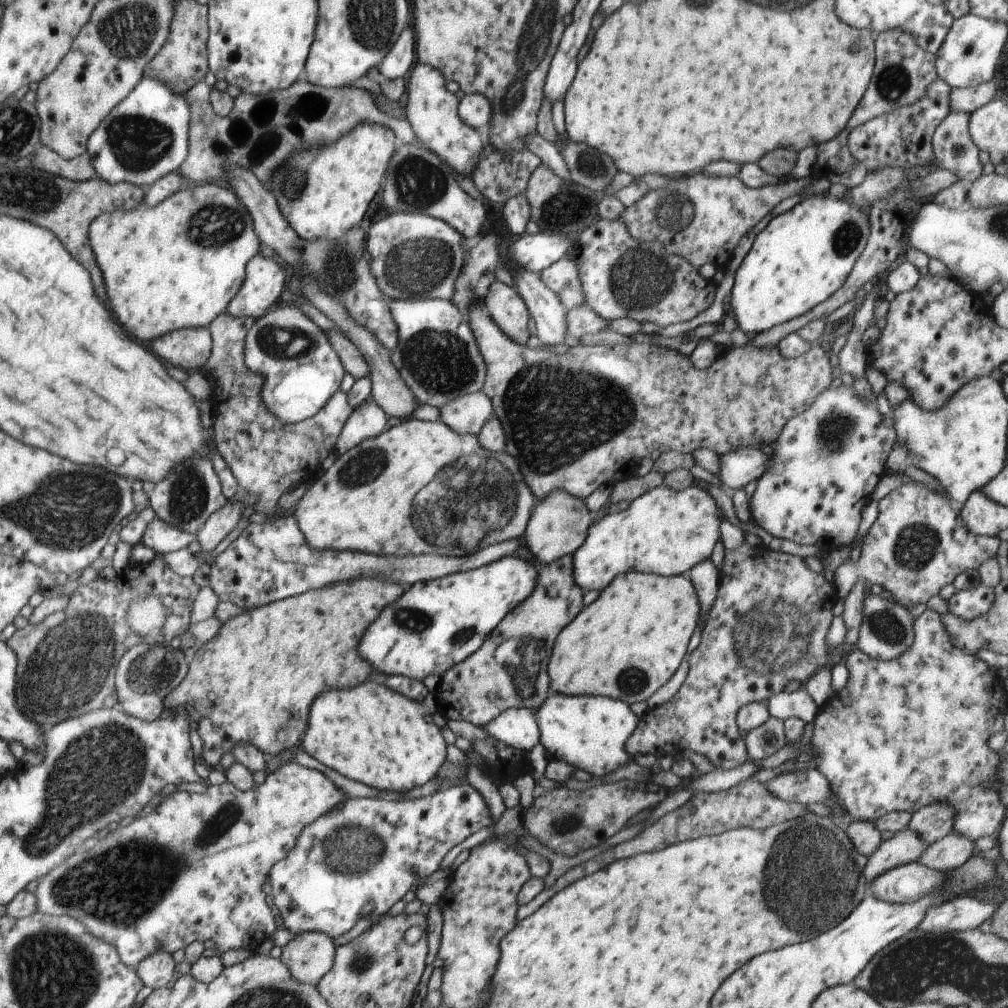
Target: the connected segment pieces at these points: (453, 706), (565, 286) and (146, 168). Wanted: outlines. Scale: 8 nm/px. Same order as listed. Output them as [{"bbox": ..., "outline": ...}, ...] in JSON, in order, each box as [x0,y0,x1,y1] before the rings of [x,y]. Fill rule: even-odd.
[{"bbox":[432,554,584,728],"outline":[[[573,554],[563,556],[560,560],[555,560],[550,564],[539,568],[537,585],[534,592],[523,600],[515,609],[512,609],[498,623],[498,626],[486,637],[482,646],[465,658],[461,663],[449,668],[439,680],[439,685],[434,690],[432,696],[436,712],[442,714],[447,721],[466,720],[476,726],[484,728],[491,720],[509,708],[539,708],[551,692],[551,680],[549,677],[548,664],[555,645],[557,636],[562,629],[570,624],[580,614],[584,608],[583,593],[578,584],[575,583],[573,575]],[[519,642],[517,660],[511,664],[503,666],[494,659],[494,651],[500,644],[512,644]]]},{"bbox":[539,255,586,310],"outline":[[[572,255],[562,257],[539,275],[545,286],[558,296],[566,310],[586,305],[579,268]]]},{"bbox":[89,77,189,188],"outline":[[[146,77],[130,92],[130,100],[110,112],[110,120],[94,131],[89,159],[96,176],[110,184],[127,182],[149,188],[166,174],[178,171],[189,153],[188,98],[166,81]]]}]

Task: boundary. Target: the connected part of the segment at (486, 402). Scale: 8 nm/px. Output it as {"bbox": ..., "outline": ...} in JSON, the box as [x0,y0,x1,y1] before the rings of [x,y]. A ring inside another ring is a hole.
{"bbox":[439,392,494,434],"outline":[[[478,392],[457,396],[453,401],[447,402],[439,408],[440,420],[458,434],[477,434],[482,430],[486,421],[494,414],[492,401],[484,394]]]}

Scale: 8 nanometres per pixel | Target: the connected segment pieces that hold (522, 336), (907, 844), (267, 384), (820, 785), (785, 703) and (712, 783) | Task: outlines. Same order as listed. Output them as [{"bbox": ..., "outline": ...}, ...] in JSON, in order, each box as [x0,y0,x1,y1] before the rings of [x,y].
[{"bbox":[485,279,529,345],"outline":[[[495,279],[485,298],[485,308],[502,332],[516,344],[526,345],[529,310],[514,286]]]},{"bbox":[864,827,930,884],"outline":[[[910,827],[896,831],[892,838],[881,842],[869,856],[864,876],[869,884],[891,868],[916,862],[930,845]]]},{"bbox":[245,302,344,423],"outline":[[[294,302],[281,303],[255,321],[245,339],[245,365],[252,378],[262,379],[261,400],[283,423],[313,417],[340,389],[344,367],[329,336]]]},{"bbox":[765,768,834,805],"outline":[[[812,768],[806,771],[781,773],[765,785],[780,800],[805,805],[826,802],[834,795],[828,779],[818,769]]]},{"bbox":[767,686,820,723],"outline":[[[804,686],[791,694],[785,691],[775,694],[767,701],[767,707],[772,717],[783,721],[790,716],[796,716],[808,723],[814,721],[820,712],[820,707],[814,703]]]},{"bbox":[689,760,762,793],"outline":[[[750,760],[733,769],[714,769],[705,775],[697,774],[689,788],[696,793],[724,792],[740,781],[752,778],[752,775],[760,769],[762,768]]]}]

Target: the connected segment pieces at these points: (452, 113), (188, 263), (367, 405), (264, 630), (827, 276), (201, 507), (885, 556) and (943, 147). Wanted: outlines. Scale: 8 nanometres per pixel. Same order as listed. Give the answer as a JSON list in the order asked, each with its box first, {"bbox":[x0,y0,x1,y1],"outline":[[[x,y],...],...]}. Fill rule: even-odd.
[{"bbox":[406,63,482,174],"outline":[[[417,63],[407,83],[408,102],[406,116],[418,137],[418,144],[438,155],[454,172],[470,174],[478,167],[482,152],[482,138],[475,128],[468,126],[458,112],[459,99],[447,89],[447,80],[442,73],[427,64]]]},{"bbox":[89,182,260,338],"outline":[[[220,182],[197,183],[190,187],[185,185],[154,208],[120,209],[93,220],[89,240],[93,252],[98,252],[102,272],[106,272],[108,298],[120,312],[124,324],[126,314],[132,312],[140,336],[156,338],[186,327],[208,328],[218,315],[228,311],[230,302],[245,282],[249,260],[259,254],[260,248],[260,237],[252,226],[252,214],[248,214],[249,209],[238,197],[226,186],[220,186]]]},{"bbox":[335,399,389,455],"outline":[[[372,399],[361,402],[348,417],[344,428],[341,430],[335,452],[338,455],[348,452],[354,446],[358,446],[363,440],[374,438],[386,430],[386,422],[389,417]]]},{"bbox":[164,579,407,766],"outline":[[[354,579],[354,582],[346,583],[346,581],[344,581],[332,587],[311,590],[310,592],[300,594],[300,596],[286,597],[261,607],[243,611],[241,614],[228,619],[212,639],[206,641],[204,644],[199,644],[199,648],[190,663],[190,672],[185,676],[185,679],[170,692],[164,702],[167,712],[189,708],[195,700],[204,702],[204,698],[214,704],[214,706],[212,706],[213,712],[208,718],[199,716],[199,727],[197,730],[204,742],[200,759],[202,759],[206,765],[210,764],[214,766],[218,764],[223,754],[230,750],[232,751],[234,747],[242,743],[253,744],[258,750],[266,754],[267,757],[278,754],[282,752],[282,750],[286,750],[286,748],[292,748],[298,740],[302,740],[303,734],[306,732],[308,710],[310,710],[312,700],[314,700],[318,694],[322,694],[322,692],[326,692],[326,690],[332,690],[332,688],[357,687],[358,684],[362,684],[368,679],[372,668],[370,664],[366,664],[366,660],[362,662],[362,658],[358,656],[359,640],[362,638],[363,632],[378,618],[381,610],[385,606],[392,604],[395,600],[398,600],[406,592],[406,587],[407,586],[403,584],[386,581],[384,579]]]},{"bbox":[726,193,870,336],"outline":[[[829,193],[810,195],[790,210],[766,220],[758,229],[752,248],[735,272],[731,300],[730,303],[726,300],[726,308],[734,310],[738,327],[754,336],[809,313],[844,284],[866,248],[870,233],[869,216],[864,210]]]},{"bbox":[143,455,228,533],"outline":[[[206,455],[183,460],[182,464],[174,467],[169,474],[166,480],[161,480],[158,484],[148,481],[143,484],[148,502],[159,519],[170,520],[170,524],[175,527],[186,527],[188,532],[197,533],[204,523],[208,522],[213,512],[220,510],[227,503],[228,499],[222,492],[219,476]]]},{"bbox":[835,479,1000,606],"outline":[[[908,479],[878,502],[877,519],[865,536],[858,560],[848,560],[835,570],[836,594],[845,599],[858,579],[866,579],[888,590],[900,606],[926,604],[959,574],[996,559],[1000,543],[998,537],[971,533],[960,514],[950,507],[948,494],[946,498],[938,496],[923,484]]]},{"bbox":[933,112,983,182],"outline":[[[949,112],[944,120],[938,125],[933,134],[933,155],[939,164],[940,169],[953,172],[959,180],[974,182],[983,174],[983,165],[978,159],[979,148],[969,138],[969,114],[963,112]]]}]

